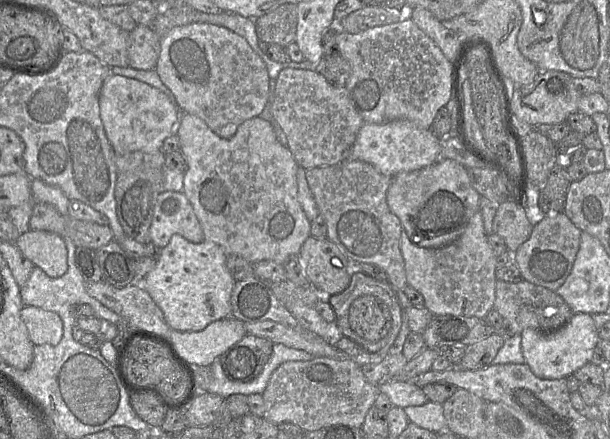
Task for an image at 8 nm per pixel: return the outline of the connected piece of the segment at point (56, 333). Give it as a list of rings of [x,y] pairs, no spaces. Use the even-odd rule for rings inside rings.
[[[24,306],[21,318],[34,345],[57,345],[63,337],[63,321],[53,311],[35,306]]]

